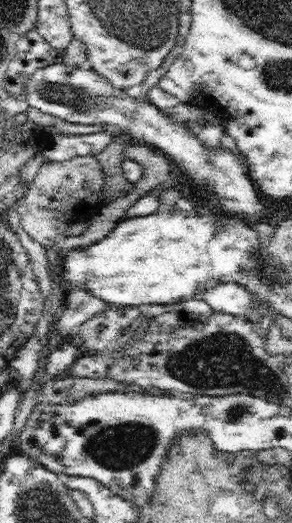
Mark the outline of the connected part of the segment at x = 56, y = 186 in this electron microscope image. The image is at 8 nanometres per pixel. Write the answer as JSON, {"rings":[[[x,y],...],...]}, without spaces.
{"rings":[[[76,156],[62,162],[45,161],[17,206],[22,228],[44,248],[66,237],[68,226],[80,219],[89,222],[104,205],[105,175],[96,157]]]}

